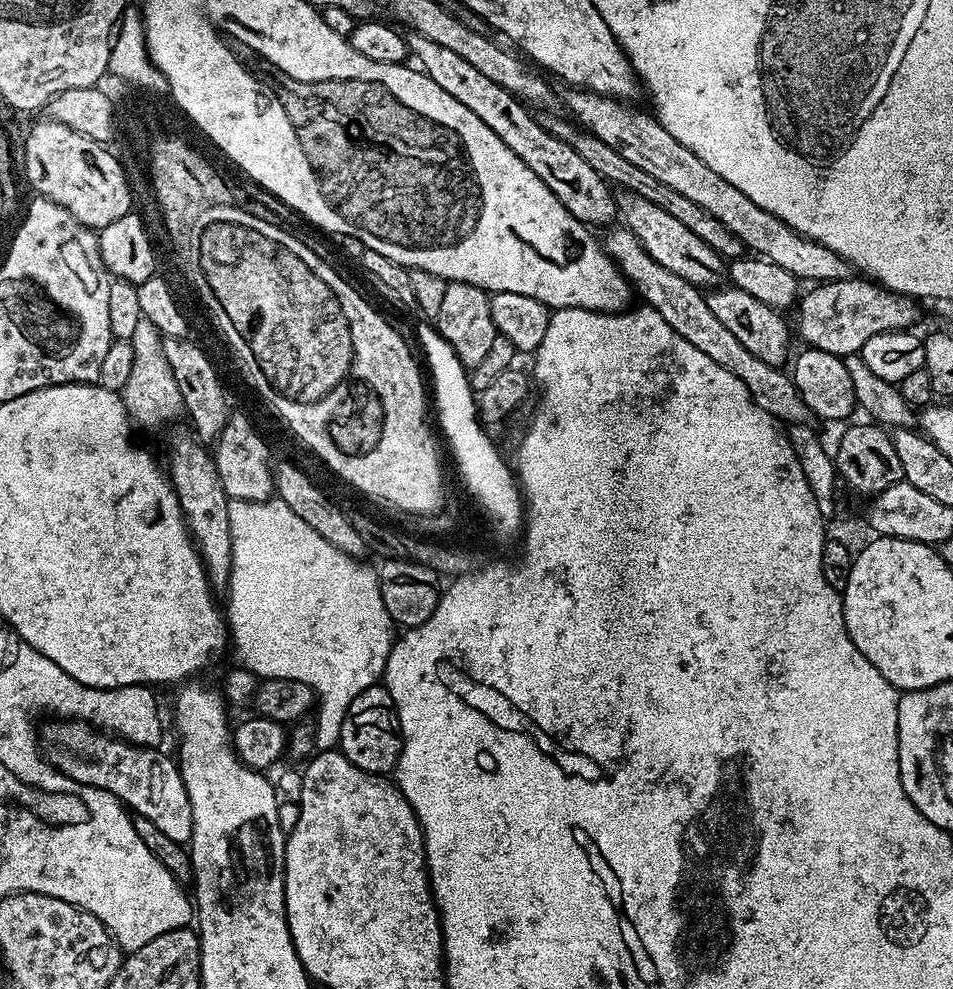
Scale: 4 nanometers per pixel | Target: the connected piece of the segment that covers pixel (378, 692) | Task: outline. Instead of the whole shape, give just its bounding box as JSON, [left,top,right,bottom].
[338,687,404,774]

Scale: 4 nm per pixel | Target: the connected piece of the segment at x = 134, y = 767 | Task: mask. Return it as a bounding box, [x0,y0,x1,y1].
[42,718,194,845]

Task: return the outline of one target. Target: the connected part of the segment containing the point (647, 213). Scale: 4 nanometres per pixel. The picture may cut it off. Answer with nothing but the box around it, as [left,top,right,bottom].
[616,190,726,290]

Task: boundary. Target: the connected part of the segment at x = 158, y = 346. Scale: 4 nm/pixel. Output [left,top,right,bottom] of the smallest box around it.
[120,317,184,428]

